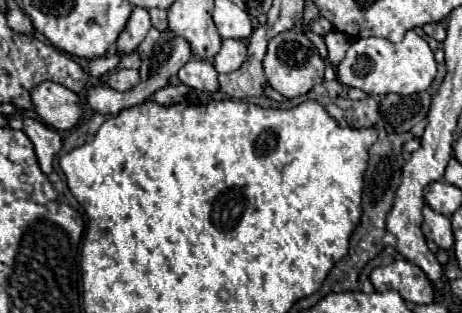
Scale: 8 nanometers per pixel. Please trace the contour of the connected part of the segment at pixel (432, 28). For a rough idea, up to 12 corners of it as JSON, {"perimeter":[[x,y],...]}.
{"perimeter":[[428,23],[422,29],[436,41],[446,39],[442,23]]}

